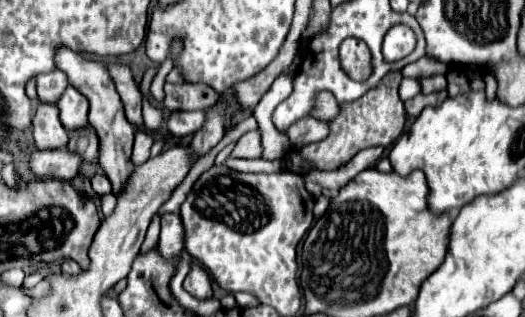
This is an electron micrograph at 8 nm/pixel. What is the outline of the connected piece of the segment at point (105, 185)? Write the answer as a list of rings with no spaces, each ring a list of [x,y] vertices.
[[[95,174],[91,178],[91,184],[93,184],[93,190],[101,196],[101,194],[109,194],[111,192],[111,182],[105,174]]]

